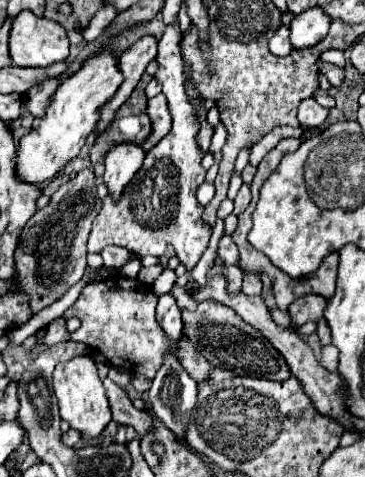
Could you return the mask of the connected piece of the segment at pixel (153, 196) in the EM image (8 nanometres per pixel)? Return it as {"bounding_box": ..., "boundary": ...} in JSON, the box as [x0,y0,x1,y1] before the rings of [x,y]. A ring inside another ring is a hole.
{"bounding_box":[87,19,213,269],"boundary":[[[175,19],[165,27],[163,37],[159,41],[159,51],[157,51],[159,71],[155,73],[155,79],[161,81],[163,95],[167,97],[169,103],[173,129],[151,151],[147,151],[141,171],[129,183],[129,189],[121,193],[121,201],[113,201],[113,197],[109,195],[105,197],[103,209],[93,221],[93,229],[87,243],[89,253],[101,253],[107,245],[119,245],[127,247],[131,253],[145,257],[145,255],[163,255],[165,247],[171,245],[179,261],[185,263],[187,269],[193,269],[193,265],[199,261],[201,253],[209,245],[213,229],[205,225],[205,221],[201,221],[201,213],[205,207],[195,197],[197,187],[205,181],[205,169],[201,167],[201,159],[205,153],[197,143],[201,123],[197,119],[195,107],[189,103],[185,93],[187,75],[183,69],[183,57],[179,45],[181,37],[183,31],[179,27],[179,19]]]}

